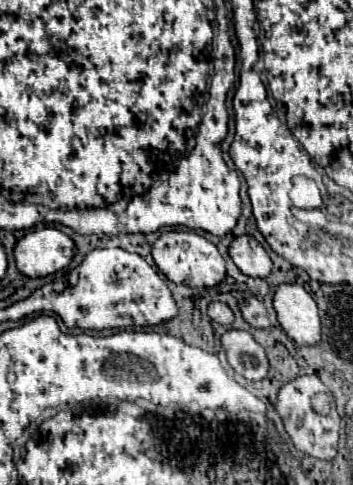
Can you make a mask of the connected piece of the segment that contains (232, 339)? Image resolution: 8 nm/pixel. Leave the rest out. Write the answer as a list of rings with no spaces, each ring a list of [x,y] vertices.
[[[229,330],[223,334],[221,344],[235,372],[245,376],[247,380],[263,380],[267,376],[269,362],[265,348],[259,342],[255,342],[255,338],[249,332]]]

